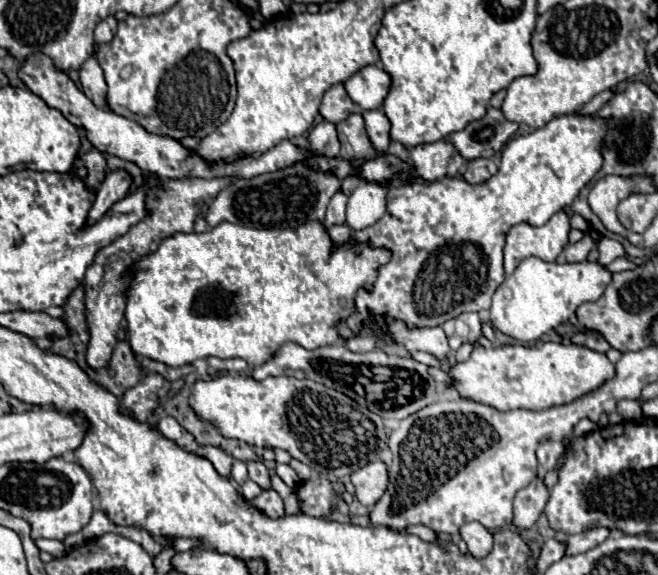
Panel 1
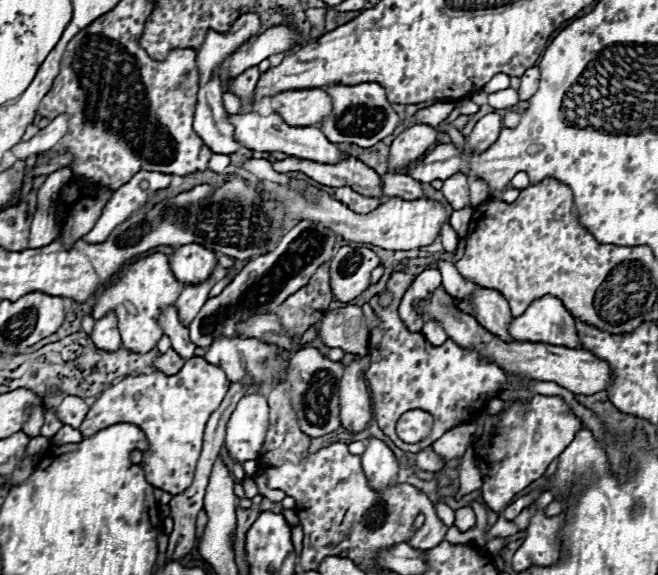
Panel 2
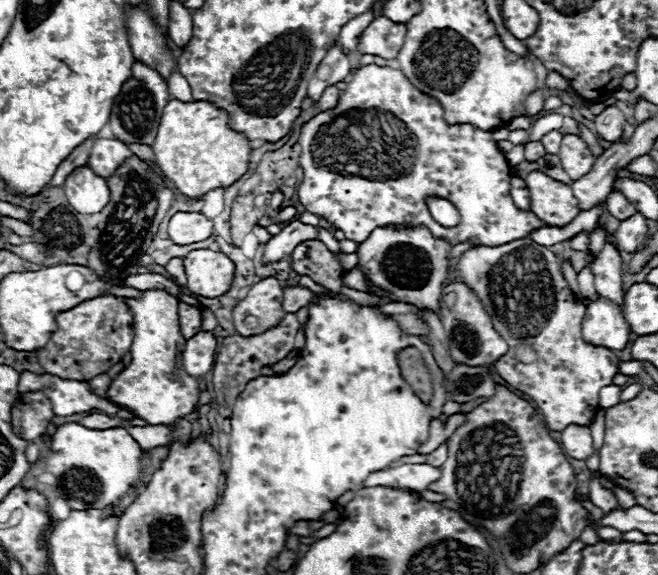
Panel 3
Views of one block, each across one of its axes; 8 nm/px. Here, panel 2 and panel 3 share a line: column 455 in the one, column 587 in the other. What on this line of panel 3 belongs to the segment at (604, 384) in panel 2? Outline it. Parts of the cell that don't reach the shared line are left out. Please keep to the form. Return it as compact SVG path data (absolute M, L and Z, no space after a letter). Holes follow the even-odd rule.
M592 298L586 304L582 336L586 342L610 350L622 350L628 344L630 326L616 302L608 298Z

